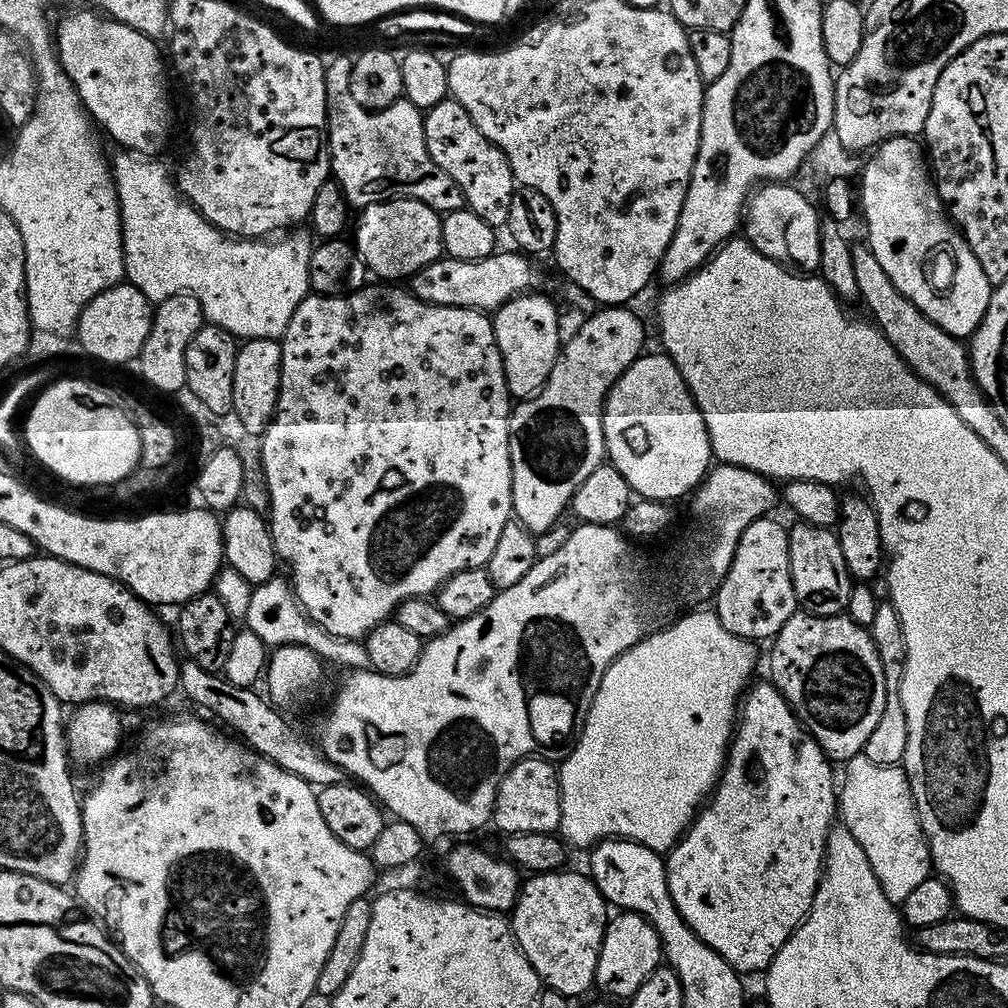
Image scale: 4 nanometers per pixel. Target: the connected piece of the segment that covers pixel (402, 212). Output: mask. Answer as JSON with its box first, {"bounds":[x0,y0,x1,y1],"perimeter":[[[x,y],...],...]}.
{"bounds":[354,198,444,282],"perimeter":[[[403,198],[398,200],[384,200],[381,204],[371,204],[370,206],[366,206],[365,208],[359,209],[357,218],[354,220],[354,228],[356,224],[356,240],[354,239],[354,247],[358,255],[362,258],[362,262],[364,263],[364,267],[368,269],[369,273],[373,277],[381,276],[381,281],[384,282],[400,282],[400,279],[410,278],[412,277],[418,270],[422,270],[422,266],[426,266],[430,262],[434,262],[435,260],[440,259],[442,253],[444,252],[444,243],[442,242],[442,232],[440,221],[442,219],[441,213],[438,213],[430,207],[429,204],[423,204],[420,200],[405,200]]]}

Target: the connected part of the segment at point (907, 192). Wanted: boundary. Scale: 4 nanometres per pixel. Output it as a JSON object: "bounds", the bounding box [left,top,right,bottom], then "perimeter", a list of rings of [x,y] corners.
{"bounds":[858,136,994,337],"perimeter":[[[895,136],[877,144],[868,158],[858,192],[868,199],[864,208],[864,220],[868,223],[866,243],[874,258],[890,274],[890,282],[926,318],[952,336],[971,337],[990,306],[994,286],[940,203],[921,141],[911,136]]]}

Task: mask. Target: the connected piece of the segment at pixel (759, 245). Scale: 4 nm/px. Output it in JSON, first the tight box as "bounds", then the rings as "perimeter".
{"bounds":[742,182,821,274],"perimeter":[[[768,182],[751,193],[742,220],[742,232],[752,247],[766,258],[791,266],[804,274],[812,274],[820,266],[821,213],[788,182]]]}

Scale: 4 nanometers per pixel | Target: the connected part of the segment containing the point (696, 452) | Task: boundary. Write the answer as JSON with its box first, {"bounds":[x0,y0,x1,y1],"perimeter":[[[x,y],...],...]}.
{"bounds":[604,354,713,502],"perimeter":[[[642,354],[615,380],[604,402],[604,434],[607,459],[614,465],[637,497],[673,502],[700,487],[700,481],[713,467],[712,443],[696,399],[688,383],[667,354]]]}

